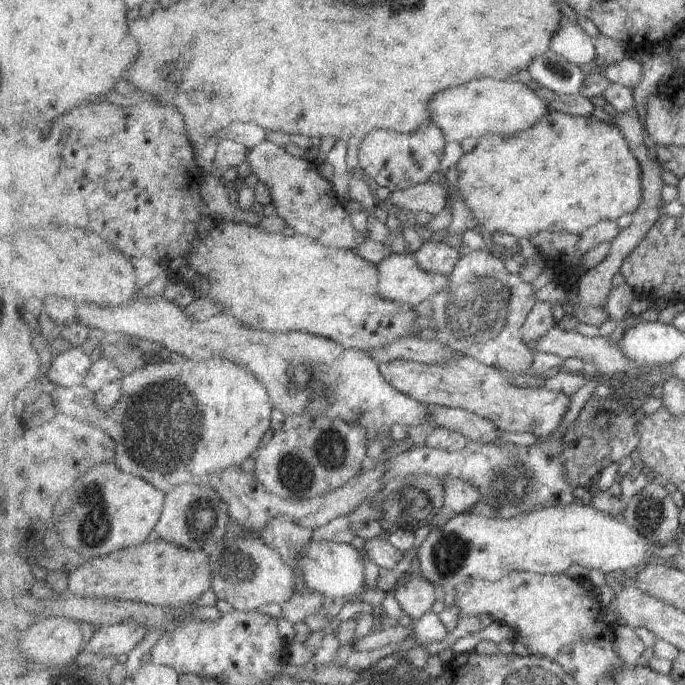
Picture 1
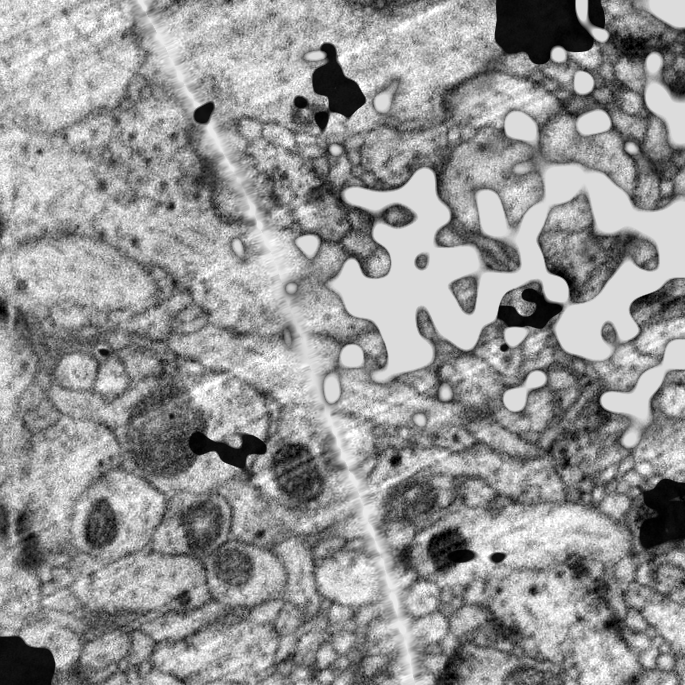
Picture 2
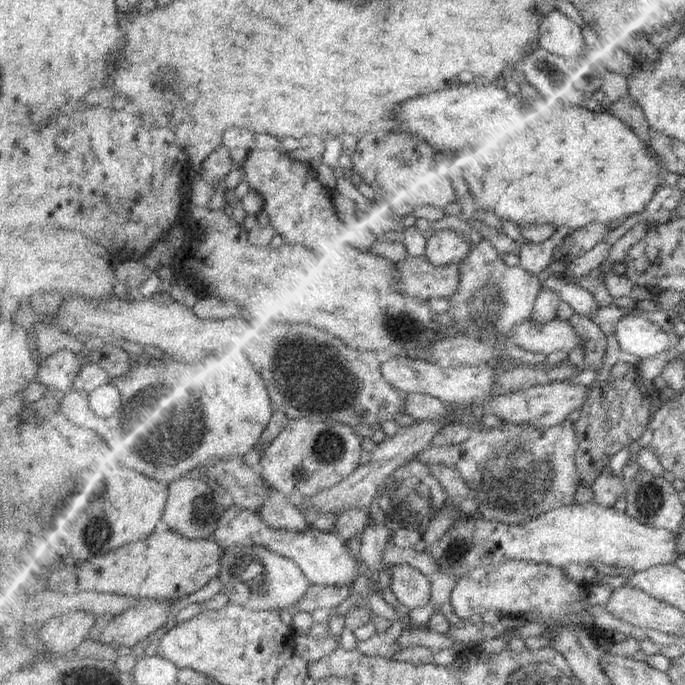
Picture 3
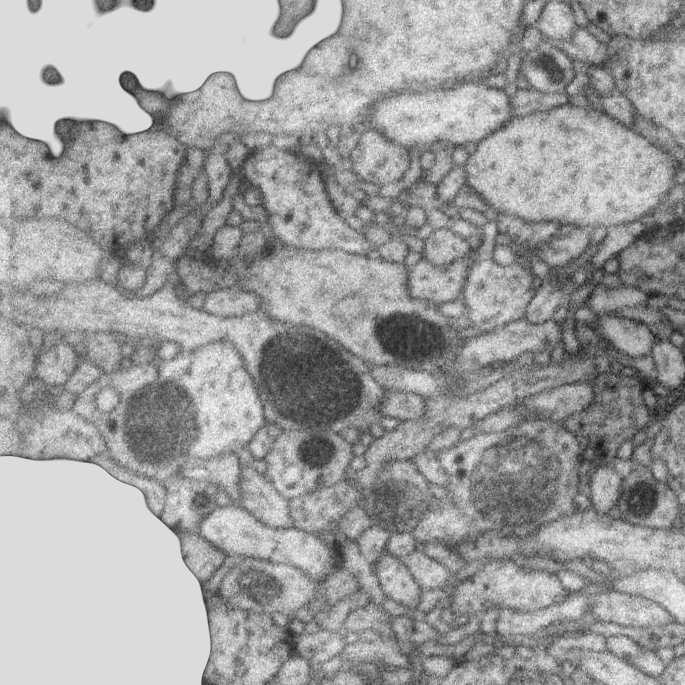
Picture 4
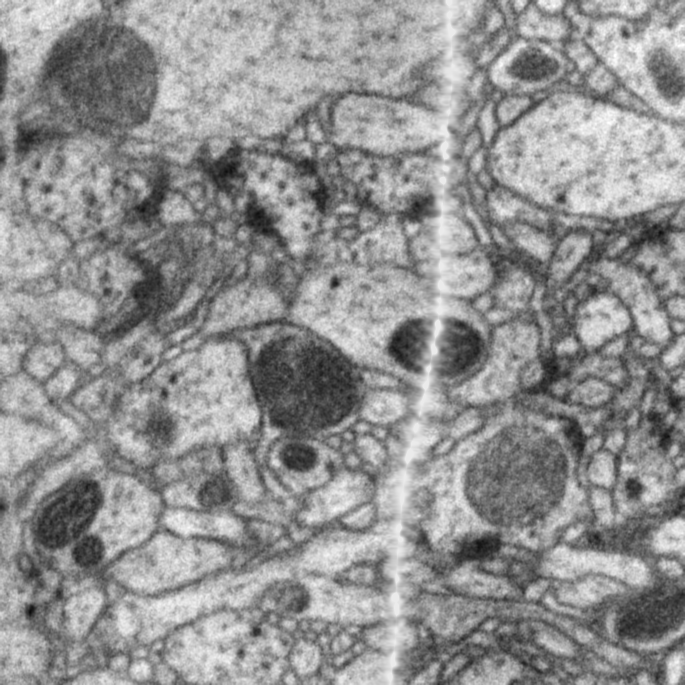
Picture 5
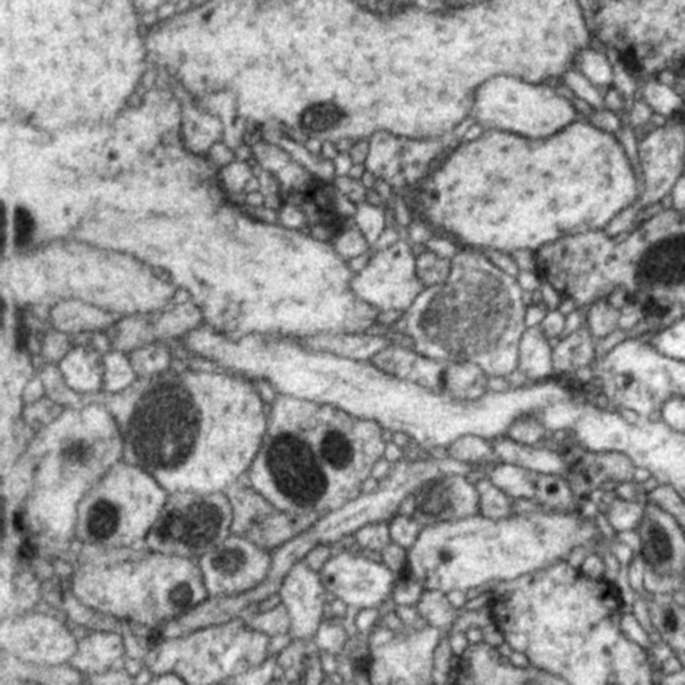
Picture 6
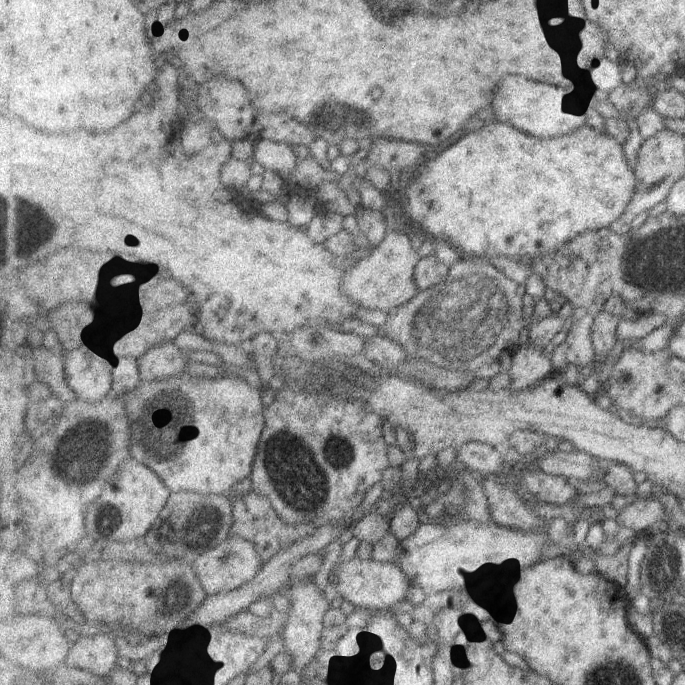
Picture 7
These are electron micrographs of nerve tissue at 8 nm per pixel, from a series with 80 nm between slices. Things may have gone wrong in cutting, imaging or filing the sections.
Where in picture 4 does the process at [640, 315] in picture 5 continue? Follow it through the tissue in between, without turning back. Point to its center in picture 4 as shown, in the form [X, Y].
[672, 371]

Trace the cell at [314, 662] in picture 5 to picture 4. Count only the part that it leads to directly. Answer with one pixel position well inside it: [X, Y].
[294, 675]

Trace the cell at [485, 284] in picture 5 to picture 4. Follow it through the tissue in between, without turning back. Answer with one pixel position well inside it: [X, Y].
[434, 285]

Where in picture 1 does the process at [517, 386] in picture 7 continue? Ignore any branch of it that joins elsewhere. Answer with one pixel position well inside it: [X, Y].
[540, 323]

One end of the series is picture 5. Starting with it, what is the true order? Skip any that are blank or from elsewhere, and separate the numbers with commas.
5, 4, 3, 1, 2, 6, 7

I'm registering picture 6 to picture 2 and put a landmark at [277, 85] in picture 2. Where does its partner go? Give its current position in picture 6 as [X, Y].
[279, 89]

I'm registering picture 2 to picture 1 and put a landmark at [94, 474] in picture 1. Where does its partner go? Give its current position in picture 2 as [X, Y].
[96, 478]

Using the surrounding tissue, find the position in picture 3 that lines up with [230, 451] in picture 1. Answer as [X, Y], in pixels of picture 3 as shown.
[234, 448]

